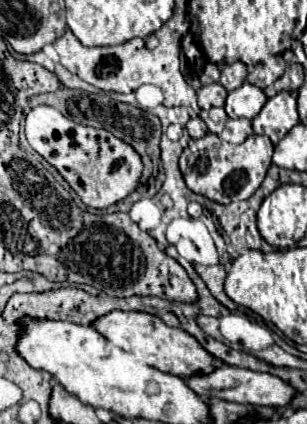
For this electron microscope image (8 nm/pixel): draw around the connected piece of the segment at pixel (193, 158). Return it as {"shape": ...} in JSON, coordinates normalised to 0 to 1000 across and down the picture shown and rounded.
{"shape":[[[674,314],[655,328],[616,333],[616,342],[596,351],[583,370],[583,399],[609,441],[629,455],[707,479],[759,479],[811,469],[837,450],[883,389],[883,370],[889,337],[863,318],[818,318],[785,342],[752,342],[720,323]]]}

